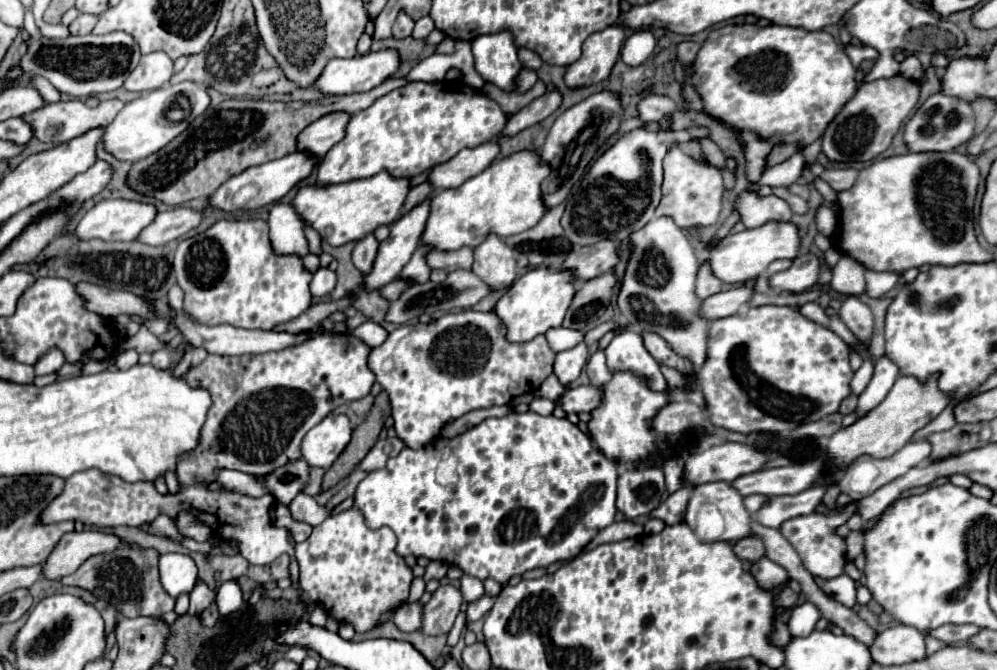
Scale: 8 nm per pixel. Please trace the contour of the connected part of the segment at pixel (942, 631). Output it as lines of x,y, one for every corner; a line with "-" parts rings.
944,624
944,626
938,626
928,632
930,632
930,636
934,636
946,644
956,644
956,642
968,640
970,636
980,632
980,628
972,626
972,624

